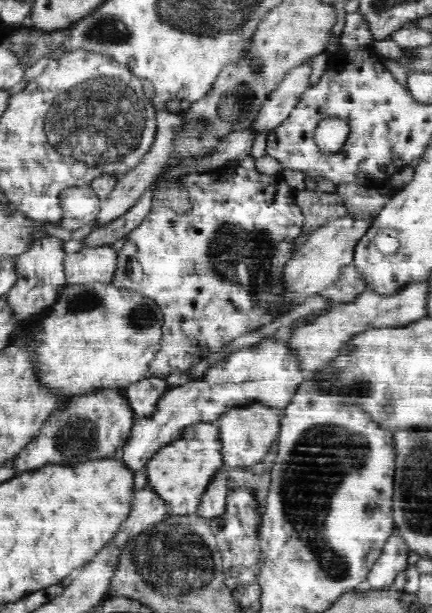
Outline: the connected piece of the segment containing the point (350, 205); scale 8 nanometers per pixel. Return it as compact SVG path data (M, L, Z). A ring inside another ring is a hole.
M345 185L337 187L347 210L347 216L353 220L361 218L370 227L372 221L381 213L389 198L379 193L378 189Z

